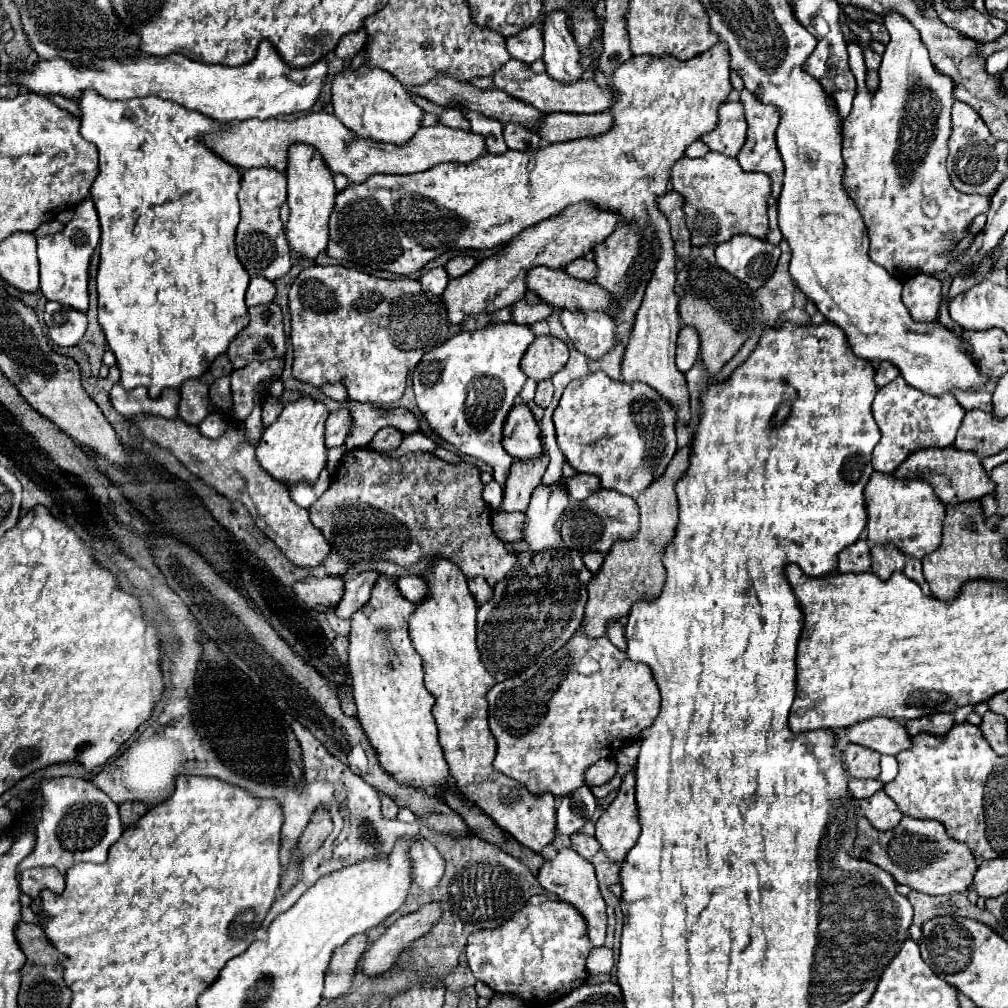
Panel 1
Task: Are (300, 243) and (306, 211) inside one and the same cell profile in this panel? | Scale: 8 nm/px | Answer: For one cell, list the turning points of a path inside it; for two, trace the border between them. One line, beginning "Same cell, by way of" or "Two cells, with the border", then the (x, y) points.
Same cell, by way of (302, 242)

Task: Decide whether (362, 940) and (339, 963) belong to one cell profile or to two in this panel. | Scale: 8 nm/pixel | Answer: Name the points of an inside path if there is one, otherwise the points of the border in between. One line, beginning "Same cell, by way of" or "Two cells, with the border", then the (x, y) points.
Same cell, by way of (352, 956)

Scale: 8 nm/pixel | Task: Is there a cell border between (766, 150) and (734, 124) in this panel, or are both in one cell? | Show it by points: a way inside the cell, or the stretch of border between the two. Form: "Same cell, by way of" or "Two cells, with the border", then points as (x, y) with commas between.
Two cells, with the border (736, 157), (737, 153), (740, 152), (740, 150), (742, 149), (742, 146), (744, 145), (747, 136), (747, 122), (745, 119), (744, 107), (740, 102)

